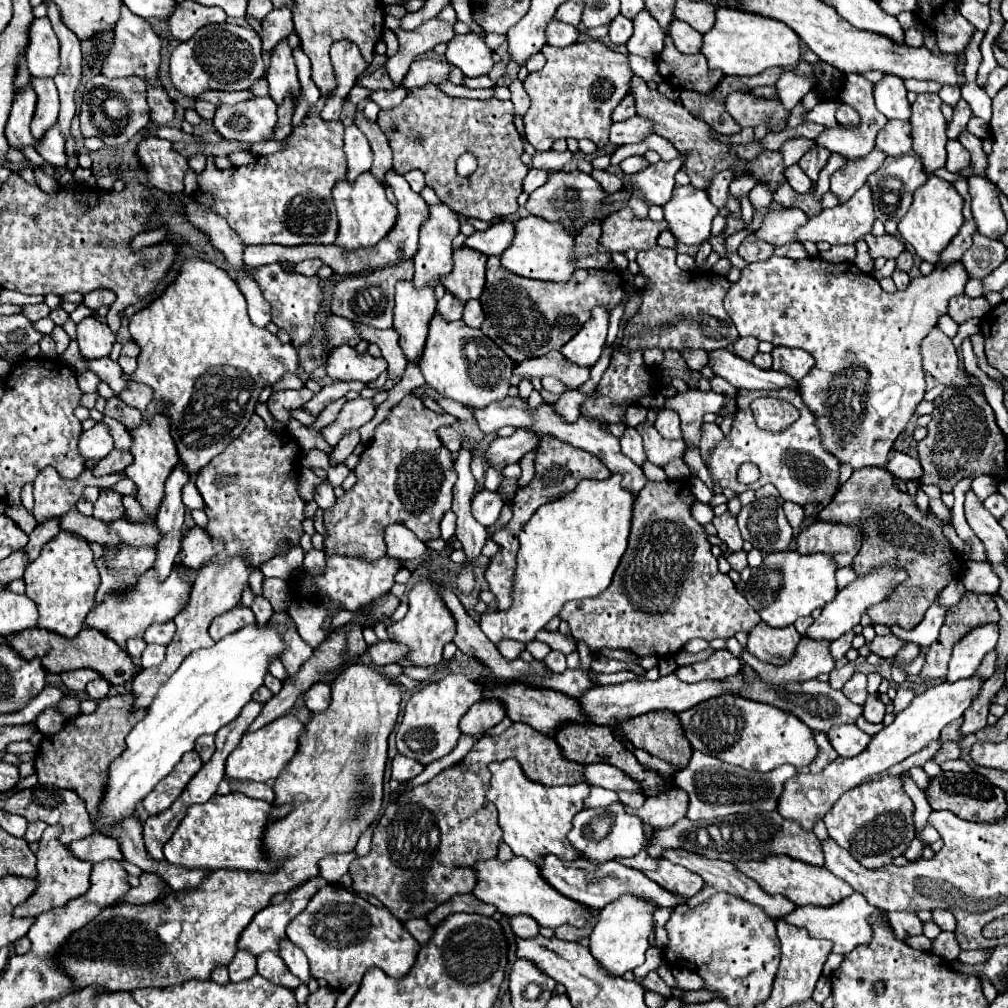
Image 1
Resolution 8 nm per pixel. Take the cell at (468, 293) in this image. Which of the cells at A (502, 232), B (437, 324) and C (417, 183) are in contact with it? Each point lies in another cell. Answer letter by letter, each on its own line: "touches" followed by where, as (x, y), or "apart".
A: touches (476, 250)
B: apart
C: apart

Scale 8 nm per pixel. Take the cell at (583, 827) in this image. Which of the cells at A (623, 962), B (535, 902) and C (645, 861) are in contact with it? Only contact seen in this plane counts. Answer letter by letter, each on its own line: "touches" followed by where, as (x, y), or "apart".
A: apart
B: apart
C: touches (629, 856)

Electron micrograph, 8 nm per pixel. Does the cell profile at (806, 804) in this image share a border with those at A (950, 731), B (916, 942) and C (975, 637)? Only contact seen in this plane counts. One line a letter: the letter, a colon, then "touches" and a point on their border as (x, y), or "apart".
A: touches (947, 724)
B: apart
C: touches (959, 679)

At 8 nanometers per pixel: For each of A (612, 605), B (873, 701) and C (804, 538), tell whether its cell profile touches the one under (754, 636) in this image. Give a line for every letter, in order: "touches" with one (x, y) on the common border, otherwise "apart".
A: touches (754, 626)
B: apart
C: apart

